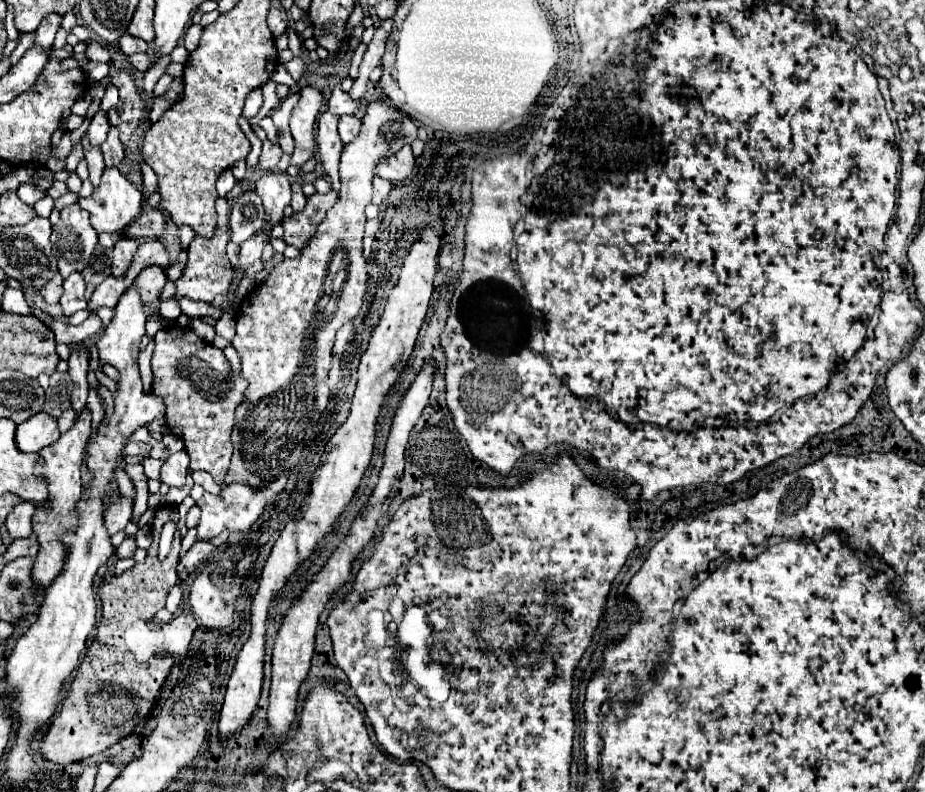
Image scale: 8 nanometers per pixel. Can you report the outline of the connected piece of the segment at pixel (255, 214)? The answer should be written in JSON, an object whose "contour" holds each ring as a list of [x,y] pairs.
{"contour":[[[255,192],[241,194],[229,214],[229,228],[231,228],[231,240],[241,246],[245,240],[255,236],[263,228],[265,212],[259,196]]]}

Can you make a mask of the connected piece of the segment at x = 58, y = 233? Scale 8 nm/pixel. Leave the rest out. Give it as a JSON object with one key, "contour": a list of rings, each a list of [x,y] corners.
{"contour":[[[77,204],[63,208],[59,222],[53,226],[51,242],[63,278],[75,270],[83,270],[97,246],[97,232],[89,224],[87,210]]]}

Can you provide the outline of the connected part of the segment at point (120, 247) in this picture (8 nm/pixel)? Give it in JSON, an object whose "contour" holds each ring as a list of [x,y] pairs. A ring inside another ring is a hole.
{"contour":[[[119,238],[113,248],[113,258],[111,258],[111,272],[113,276],[123,276],[127,274],[127,266],[131,266],[133,254],[137,252],[137,242],[133,238]]]}

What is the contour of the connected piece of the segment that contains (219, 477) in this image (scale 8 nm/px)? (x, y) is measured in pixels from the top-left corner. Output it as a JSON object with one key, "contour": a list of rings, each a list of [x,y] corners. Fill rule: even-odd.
{"contour":[[[171,326],[157,332],[151,368],[151,392],[165,402],[165,424],[171,434],[183,438],[185,450],[191,458],[191,470],[205,470],[217,484],[223,484],[233,454],[229,440],[235,422],[233,414],[243,402],[247,380],[231,374],[229,360],[221,348],[203,342],[191,328],[181,326]]]}

